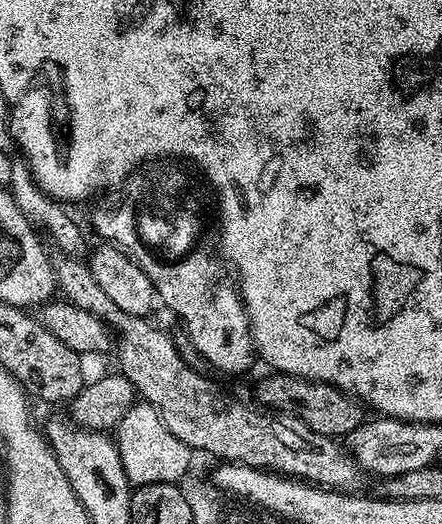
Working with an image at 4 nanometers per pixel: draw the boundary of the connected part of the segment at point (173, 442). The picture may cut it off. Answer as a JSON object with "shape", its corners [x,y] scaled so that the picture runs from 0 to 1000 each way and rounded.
{"shape":[[[314,769],[299,777],[269,805],[267,826],[269,866],[287,908],[299,920],[321,920],[335,908],[333,895],[324,887],[342,887],[339,916],[389,922],[403,922],[434,893],[430,891],[432,872],[437,872],[434,857],[419,845],[410,845],[410,838],[400,838],[400,830],[391,830],[382,815],[373,815],[373,807],[360,798],[360,786],[344,773]]]}

